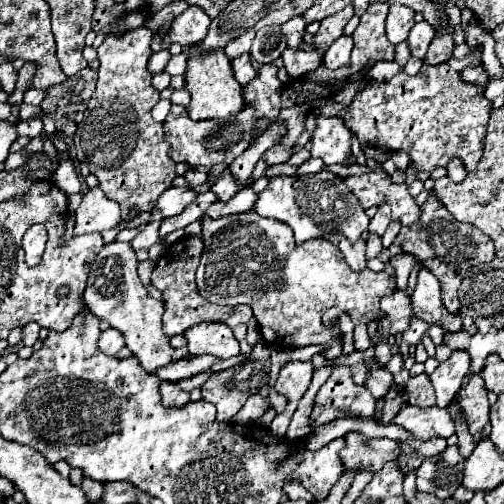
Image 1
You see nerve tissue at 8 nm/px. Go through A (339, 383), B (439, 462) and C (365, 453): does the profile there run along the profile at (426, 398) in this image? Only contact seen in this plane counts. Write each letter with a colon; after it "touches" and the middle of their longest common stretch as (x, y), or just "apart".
A: apart
B: apart
C: apart

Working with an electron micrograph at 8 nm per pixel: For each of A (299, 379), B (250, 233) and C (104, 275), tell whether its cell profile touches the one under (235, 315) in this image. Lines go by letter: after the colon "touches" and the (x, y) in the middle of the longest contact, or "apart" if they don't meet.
A: apart
B: touches (207, 299)
C: touches (161, 320)

